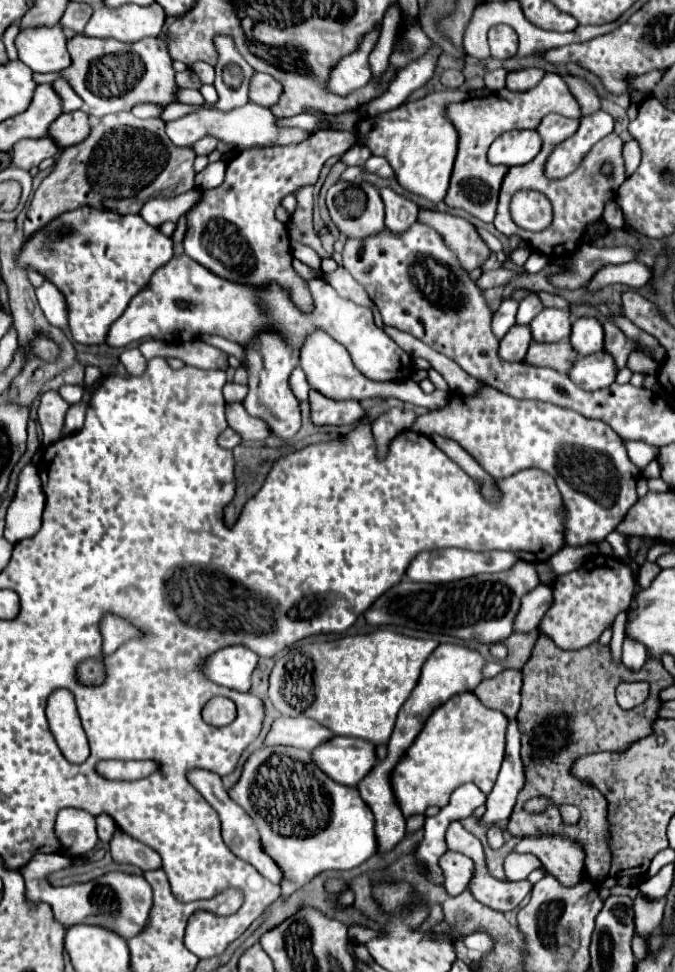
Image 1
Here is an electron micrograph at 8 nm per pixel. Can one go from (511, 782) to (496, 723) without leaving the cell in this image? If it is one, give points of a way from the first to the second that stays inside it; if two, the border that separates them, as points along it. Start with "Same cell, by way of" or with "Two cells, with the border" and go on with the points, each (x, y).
Two cells, with the border (487, 795), (489, 795), (493, 791), (493, 788), (495, 787), (505, 757), (508, 721)

